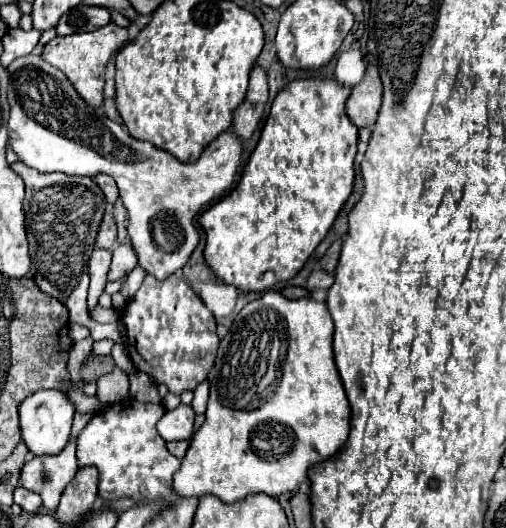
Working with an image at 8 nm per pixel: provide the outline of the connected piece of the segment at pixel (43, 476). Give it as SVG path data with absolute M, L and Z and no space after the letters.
M72 439L58 455L34 455L20 471L22 487L38 493L42 505L50 511L58 507L60 495L78 471L76 439Z

